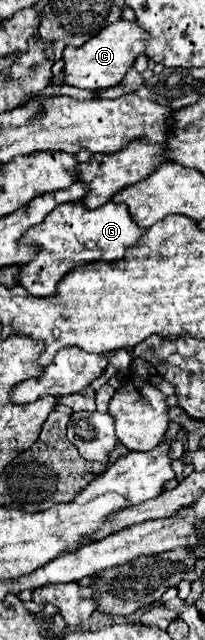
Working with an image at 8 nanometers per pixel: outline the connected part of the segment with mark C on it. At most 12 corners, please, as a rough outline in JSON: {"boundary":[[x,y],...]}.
{"boundary":[[136,21],[104,27],[64,49],[66,83],[118,85],[146,53]]}

